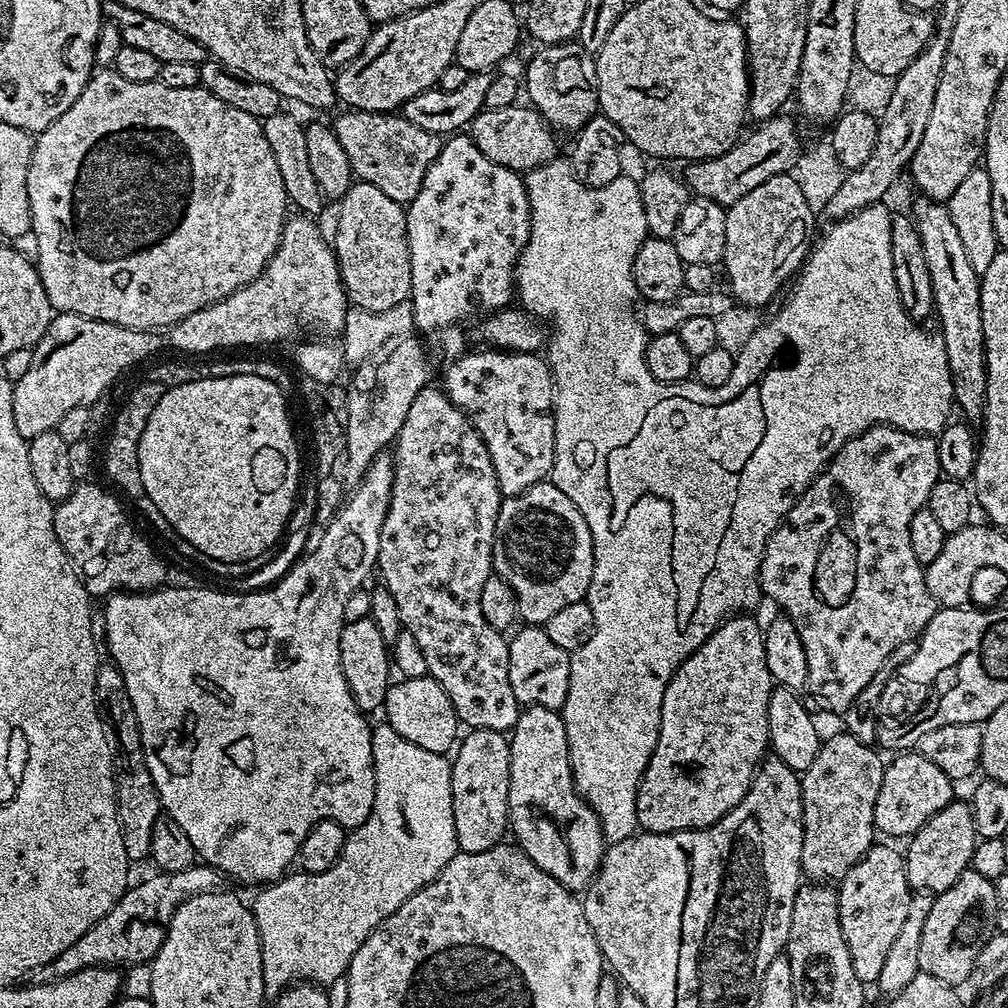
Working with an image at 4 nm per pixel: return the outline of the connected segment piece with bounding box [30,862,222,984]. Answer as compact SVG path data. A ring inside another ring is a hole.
M203 862L181 872L160 872L155 875L141 884L133 883L124 897L94 926L90 926L90 930L86 930L86 934L82 934L82 938L78 938L74 946L66 946L62 954L32 969L31 983L49 984L87 968L121 966L120 964L147 965L158 954L162 942L168 936L170 920L178 906L198 894L217 891L221 887L220 880L222 881L221 873Z

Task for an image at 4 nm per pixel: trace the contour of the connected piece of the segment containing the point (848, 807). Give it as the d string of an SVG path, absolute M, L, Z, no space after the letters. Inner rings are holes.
M840 730L837 736L832 736L823 741L820 745L820 753L818 758L814 758L814 766L810 766L810 770L802 773L800 781L800 789L802 790L802 802L804 803L804 833L802 834L802 858L800 859L800 867L803 875L812 882L839 882L851 868L860 861L874 847L874 841L878 836L878 829L874 822L874 806L878 798L878 790L882 786L882 778L884 777L885 761L880 761L880 756L876 753L877 749L870 744L858 742L858 738L854 738L846 730Z

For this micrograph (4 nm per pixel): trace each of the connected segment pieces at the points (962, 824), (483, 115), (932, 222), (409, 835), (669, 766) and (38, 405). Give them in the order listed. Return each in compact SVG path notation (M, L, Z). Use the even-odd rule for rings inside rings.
M971 803L947 804L907 841L908 852L904 856L904 865L908 885L920 894L939 894L950 890L950 886L954 886L954 882L958 882L958 878L969 871L977 843Z
M513 106L494 110L489 108L478 113L470 125L472 140L490 158L490 162L498 162L498 166L506 166L510 170L527 174L533 169L557 159L556 140L553 129L545 123L540 113L531 106Z
M917 195L910 217L920 235L923 253L930 270L933 287L935 319L940 319L938 335L946 346L948 369L954 386L954 404L969 416L969 421L979 421L984 414L984 400L988 385L988 367L984 357L984 331L982 330L982 302L980 301L981 273L971 265L969 255L951 218L949 205Z
M380 722L372 728L372 761L374 762L374 806L372 813L366 818L366 822L358 828L351 829L348 841L344 844L344 850L338 862L325 872L293 871L283 878L259 889L260 892L253 900L250 900L252 917L258 926L260 945L262 946L262 972L264 974L264 994L268 998L276 998L289 986L300 982L311 982L317 986L327 986L335 982L338 977L347 973L354 954L370 938L370 934L383 920L390 918L403 904L408 901L418 890L422 890L428 884L439 880L440 872L454 858L458 851L456 831L454 830L454 802L452 801L452 760L445 753L434 750L422 750L422 746L414 746L414 742L406 742L398 730L394 730L388 723Z
M737 614L724 621L712 637L682 662L674 674L674 678L666 686L666 694L662 698L662 714L660 715L660 733L656 739L656 749L648 760L644 777L640 780L640 789L636 799L636 822L645 832L689 832L692 828L710 828L717 824L726 814L730 814L744 798L756 777L760 761L765 759L768 742L768 703L774 687L770 670L766 666L766 650L764 649L765 629L752 614Z
M73 312L53 315L44 336L32 348L30 370L12 386L14 426L24 439L50 432L62 422L70 410L95 405L95 400L123 374L127 368L151 358L164 348L159 331L139 332L110 322L76 316Z

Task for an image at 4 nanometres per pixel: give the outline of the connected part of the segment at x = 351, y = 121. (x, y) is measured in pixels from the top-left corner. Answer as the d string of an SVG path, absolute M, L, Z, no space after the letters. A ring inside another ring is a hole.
M344 110L336 121L331 121L330 127L338 142L342 142L342 150L346 150L353 177L378 186L386 198L394 198L394 202L405 206L411 204L424 187L428 168L438 158L442 143L441 137L414 126L403 114Z

